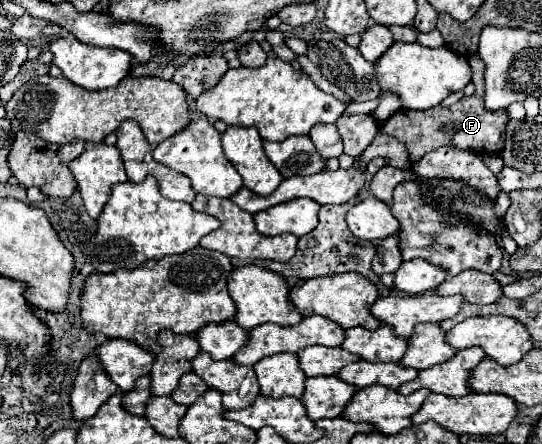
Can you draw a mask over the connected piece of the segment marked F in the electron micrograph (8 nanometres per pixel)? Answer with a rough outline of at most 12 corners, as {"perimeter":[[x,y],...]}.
{"perimeter":[[468,56],[475,85],[449,108],[403,108],[381,132],[407,146],[411,164],[455,144],[503,150],[505,110],[483,106],[485,64]]}

